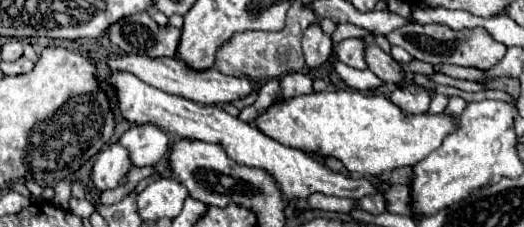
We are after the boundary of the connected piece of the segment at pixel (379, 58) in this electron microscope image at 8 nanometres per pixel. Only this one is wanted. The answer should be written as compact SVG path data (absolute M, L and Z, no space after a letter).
M363 36L361 38L365 42L365 62L367 62L367 68L379 76L385 84L395 84L395 82L401 82L403 80L403 72L399 68L399 64L389 56L385 54L373 36Z

